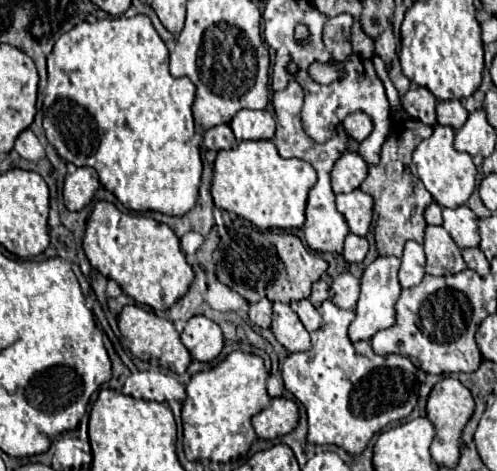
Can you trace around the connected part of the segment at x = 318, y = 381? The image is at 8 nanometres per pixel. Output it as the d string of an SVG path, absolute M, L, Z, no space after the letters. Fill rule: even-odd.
M326 300L318 312L324 318L324 326L314 330L312 336L312 348L308 352L296 352L290 354L282 364L282 378L286 390L290 390L306 408L308 412L308 442L310 444L334 444L344 448L350 454L362 454L368 446L370 438L380 432L384 426L398 422L406 418L414 406L418 404L418 368L406 358L406 356L380 356L374 354L372 346L364 340L354 344L348 338L348 326L356 318L354 310L338 308L332 300Z

